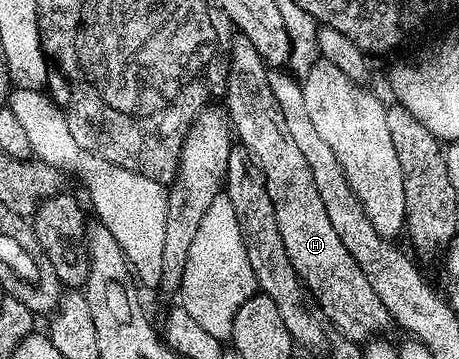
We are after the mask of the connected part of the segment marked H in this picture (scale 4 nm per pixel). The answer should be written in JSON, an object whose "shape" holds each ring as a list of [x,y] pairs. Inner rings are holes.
{"shape":[[[233,34],[228,57],[226,114],[235,137],[241,140],[244,150],[264,175],[278,221],[278,233],[282,233],[282,245],[286,245],[286,253],[299,280],[308,291],[312,290],[321,311],[340,330],[337,332],[343,338],[367,341],[387,329],[390,324],[388,310],[382,305],[378,293],[374,293],[370,281],[366,281],[366,273],[358,269],[358,261],[350,257],[350,249],[342,245],[342,237],[334,225],[330,225],[326,205],[322,205],[322,197],[318,197],[318,187],[314,185],[306,157],[302,157],[284,129],[268,73],[269,68],[258,49],[250,45],[245,35]]]}

